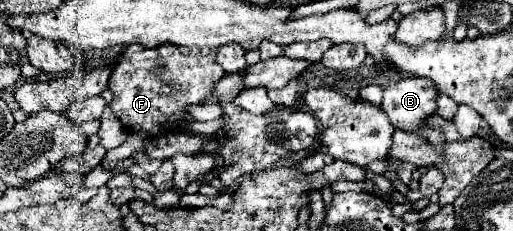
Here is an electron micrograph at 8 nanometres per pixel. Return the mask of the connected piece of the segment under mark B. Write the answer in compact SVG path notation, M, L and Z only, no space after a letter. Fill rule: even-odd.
M409 77L409 79L401 79L397 83L391 83L387 89L385 89L385 97L383 97L383 103L381 103L381 109L387 113L389 121L393 127L397 129L403 129L403 131L415 131L419 133L421 137L425 137L439 155L443 155L443 145L445 145L445 135L441 129L433 129L427 119L431 115L437 113L437 87L435 83L429 79L429 77Z

